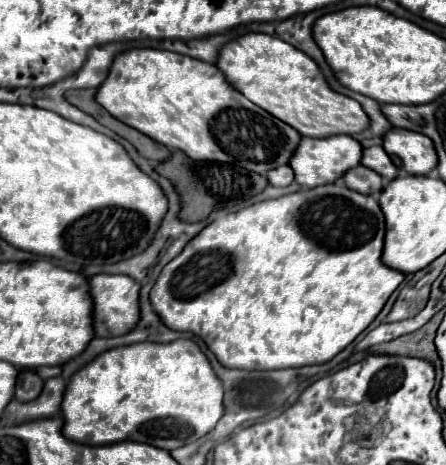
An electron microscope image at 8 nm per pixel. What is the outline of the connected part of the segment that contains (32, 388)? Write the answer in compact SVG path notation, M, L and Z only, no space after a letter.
M20 372L18 386L16 386L16 400L18 402L32 402L40 396L44 388L44 380L34 372Z

